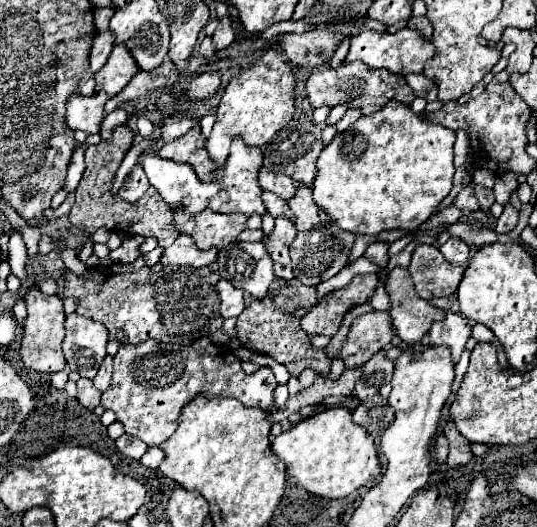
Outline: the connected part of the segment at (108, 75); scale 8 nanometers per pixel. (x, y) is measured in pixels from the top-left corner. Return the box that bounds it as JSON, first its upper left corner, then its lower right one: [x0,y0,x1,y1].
[95,45,139,97]

